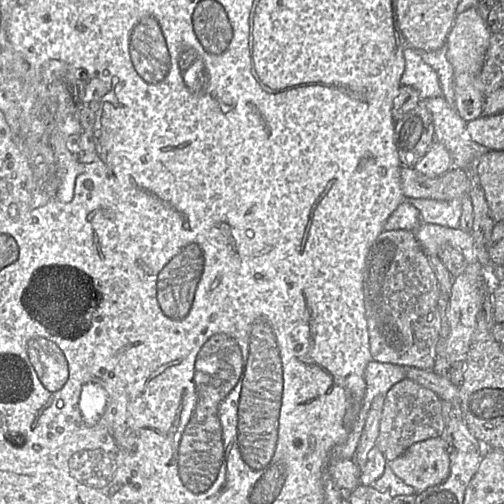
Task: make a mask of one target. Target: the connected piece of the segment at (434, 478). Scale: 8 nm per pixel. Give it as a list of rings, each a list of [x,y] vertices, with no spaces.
[[[441,436],[430,438],[414,443],[402,455],[387,463],[397,477],[419,494],[448,478],[449,445]]]

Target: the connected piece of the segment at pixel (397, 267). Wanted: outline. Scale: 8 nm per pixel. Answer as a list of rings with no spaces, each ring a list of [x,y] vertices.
[[[381,232],[369,249],[363,272],[363,298],[372,360],[431,370],[440,337],[440,296],[437,278],[415,232]]]

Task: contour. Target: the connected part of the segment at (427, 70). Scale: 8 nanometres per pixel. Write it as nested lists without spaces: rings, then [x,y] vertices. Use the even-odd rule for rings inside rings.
[[[404,49],[405,69],[400,79],[402,86],[415,88],[420,100],[443,97],[439,76],[423,61],[416,49]]]

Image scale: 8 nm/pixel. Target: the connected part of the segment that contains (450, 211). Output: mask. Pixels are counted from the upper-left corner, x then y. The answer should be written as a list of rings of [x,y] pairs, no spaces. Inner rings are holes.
[[[410,199],[420,212],[422,223],[436,224],[447,228],[459,228],[462,213],[460,199],[450,201],[433,199]]]

